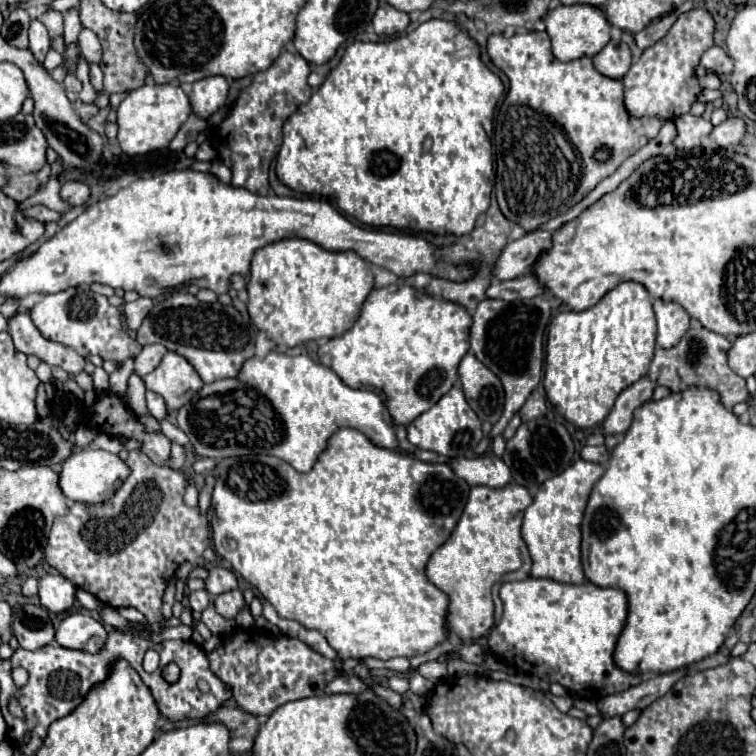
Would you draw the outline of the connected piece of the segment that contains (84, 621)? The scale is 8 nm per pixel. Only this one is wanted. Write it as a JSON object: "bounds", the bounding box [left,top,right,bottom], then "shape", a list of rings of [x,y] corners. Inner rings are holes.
{"bounds":[56,614,108,654],"shape":[[[84,614],[66,616],[56,630],[56,642],[60,646],[72,650],[84,650],[90,654],[98,654],[104,648],[106,636],[108,634],[104,626],[92,616]]]}

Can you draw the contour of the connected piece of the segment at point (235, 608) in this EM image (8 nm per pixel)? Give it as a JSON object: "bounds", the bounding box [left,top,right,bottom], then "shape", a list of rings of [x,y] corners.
{"bounds":[214,590,246,618],"shape":[[[232,590],[232,592],[224,592],[220,596],[214,598],[214,606],[216,606],[216,612],[224,618],[234,618],[246,604],[244,604],[244,598],[242,598],[242,592],[240,590]]]}

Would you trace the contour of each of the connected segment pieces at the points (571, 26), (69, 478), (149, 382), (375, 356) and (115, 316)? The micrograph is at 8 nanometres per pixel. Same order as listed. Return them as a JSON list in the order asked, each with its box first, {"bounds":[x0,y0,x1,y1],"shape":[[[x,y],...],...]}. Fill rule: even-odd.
[{"bounds":[544,4,610,62],"shape":[[[574,4],[574,6],[558,6],[548,16],[544,16],[546,32],[552,40],[552,54],[560,62],[570,62],[582,56],[594,56],[598,54],[608,42],[610,42],[610,22],[606,20],[604,12],[588,6],[588,4]]]},{"bounds":[60,448,128,504],"shape":[[[84,448],[78,450],[74,454],[70,454],[64,464],[62,464],[62,472],[60,472],[60,490],[68,500],[74,502],[84,502],[84,504],[94,504],[94,502],[104,502],[108,500],[118,486],[122,484],[122,480],[128,476],[128,466],[110,452],[104,450],[92,450],[92,448]]]},{"bounds":[144,352,204,410],"shape":[[[166,352],[154,372],[144,376],[146,388],[166,400],[168,410],[178,410],[204,386],[192,364],[176,352]]]},{"bounds":[318,284,472,426],"shape":[[[392,284],[386,288],[374,288],[364,300],[354,326],[342,336],[330,338],[326,344],[322,344],[318,348],[318,356],[320,362],[332,368],[340,376],[340,380],[350,388],[380,390],[386,396],[384,404],[390,418],[396,424],[408,426],[422,412],[432,408],[456,384],[458,364],[462,356],[470,350],[470,324],[472,318],[462,306],[438,300],[406,284]]]},{"bounds":[30,284,142,362],"shape":[[[88,284],[44,296],[44,300],[30,310],[30,316],[44,338],[72,346],[80,356],[98,354],[104,360],[124,362],[126,358],[136,358],[142,350],[142,346],[124,330],[120,310],[110,306],[106,296],[94,294]]]}]

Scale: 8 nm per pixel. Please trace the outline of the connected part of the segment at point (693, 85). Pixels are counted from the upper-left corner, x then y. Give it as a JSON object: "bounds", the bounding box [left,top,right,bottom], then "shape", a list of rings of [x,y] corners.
{"bounds":[622,10,714,122],"shape":[[[692,10],[682,14],[670,32],[658,40],[654,46],[644,50],[644,54],[634,62],[628,74],[622,78],[624,84],[624,106],[630,116],[644,118],[656,116],[662,122],[676,120],[682,114],[688,114],[696,94],[700,92],[700,84],[696,80],[696,64],[700,56],[714,44],[714,20],[706,10]]]}

